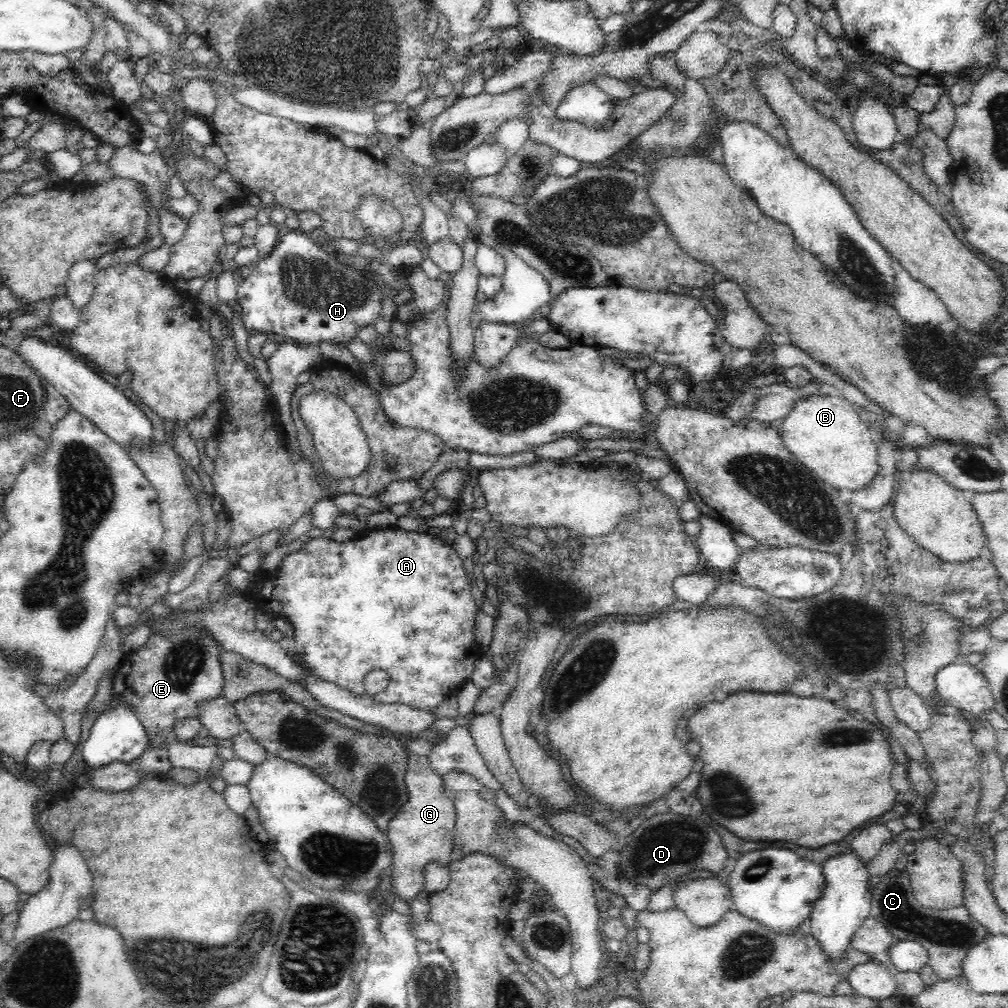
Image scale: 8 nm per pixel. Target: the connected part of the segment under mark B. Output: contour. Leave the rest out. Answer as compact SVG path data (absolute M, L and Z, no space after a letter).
M836 393L802 396L794 404L790 404L788 412L782 418L779 435L794 459L835 489L846 488L853 492L862 490L878 474L878 449L872 440L870 428L859 418L857 409Z

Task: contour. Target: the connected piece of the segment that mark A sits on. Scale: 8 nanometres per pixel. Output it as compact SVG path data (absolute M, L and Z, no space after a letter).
M398 528L374 529L368 536L350 542L334 542L323 536L310 540L304 544L298 552L288 554L282 560L282 564L273 572L263 572L261 569L254 573L254 582L244 593L255 608L263 612L273 613L275 617L284 617L290 622L294 629L294 640L297 654L300 654L302 662L306 664L309 672L318 679L334 683L357 695L366 694L364 678L372 670L384 670L390 676L389 685L374 696L377 703L385 705L406 705L423 711L432 711L441 704L450 694L467 679L471 679L476 660L484 653L480 646L474 642L474 623L479 607L476 605L470 592L469 576L464 571L463 560L458 556L450 542L443 539L432 538L432 534L421 534L406 532Z

